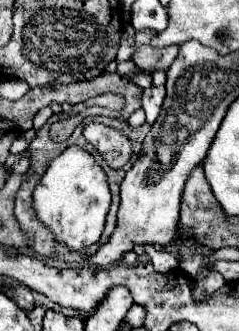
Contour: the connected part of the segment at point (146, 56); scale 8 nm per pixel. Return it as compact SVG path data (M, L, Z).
M139 30L135 34L135 52L131 60L145 72L155 72L155 70L167 70L173 60L177 58L179 46L169 46L169 48L153 48L149 40L153 38L153 30Z

